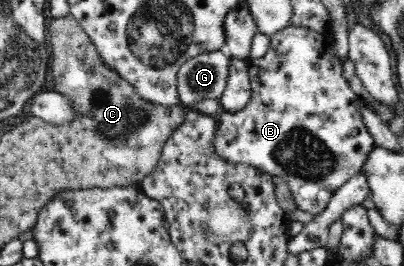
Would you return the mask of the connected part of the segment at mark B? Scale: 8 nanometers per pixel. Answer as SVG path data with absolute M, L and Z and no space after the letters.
M286 27L270 36L270 47L264 57L258 59L248 59L248 73L250 76L252 95L250 103L236 113L221 111L216 115L217 129L214 133L214 145L217 147L217 153L222 158L236 163L246 163L269 173L272 176L282 177L286 180L288 187L293 195L296 207L308 211L312 215L320 213L326 204L330 201L330 196L340 187L350 176L357 174L365 165L369 154L373 151L375 141L373 135L369 132L365 123L365 117L362 116L361 101L359 95L354 93L345 77L342 77L342 61L334 51L334 46L328 35L318 33L307 27Z

